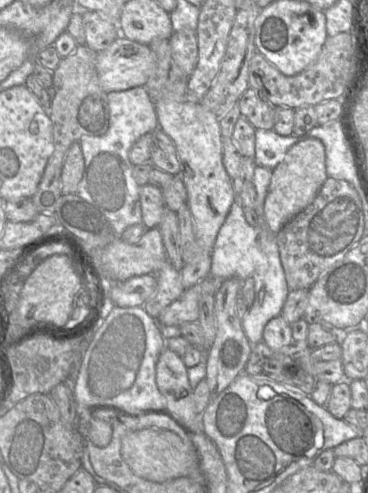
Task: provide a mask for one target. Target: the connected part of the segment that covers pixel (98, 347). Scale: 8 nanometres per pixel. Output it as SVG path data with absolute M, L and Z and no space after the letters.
M110 305L105 319L95 331L73 381L68 381L77 403L77 419L81 411L94 409L96 405L110 405L128 415L146 414L146 411L166 408L166 399L156 383L156 364L165 339L182 336L178 326L160 326L143 307L119 307Z

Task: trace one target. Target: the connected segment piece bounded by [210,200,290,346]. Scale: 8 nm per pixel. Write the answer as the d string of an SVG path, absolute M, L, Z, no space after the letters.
M235 201L221 226L211 253L210 276L223 281L229 278L254 279L255 299L247 314L242 318L242 328L252 346L263 340L264 327L274 317L281 314L283 305L290 292L280 252L276 241L276 234L267 228L255 228L245 219L243 207Z

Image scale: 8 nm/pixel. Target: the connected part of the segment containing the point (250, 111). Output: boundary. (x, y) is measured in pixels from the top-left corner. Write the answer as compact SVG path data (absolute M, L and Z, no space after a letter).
M249 87L239 99L238 105L242 117L255 129L273 130L274 108L262 101L254 89Z

